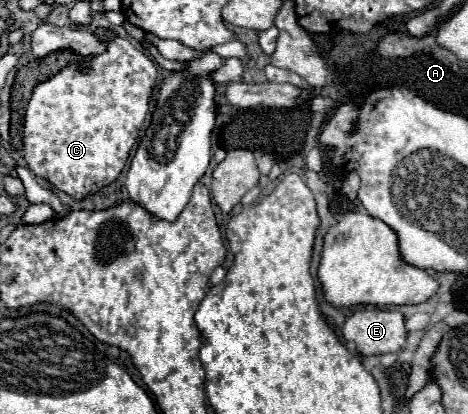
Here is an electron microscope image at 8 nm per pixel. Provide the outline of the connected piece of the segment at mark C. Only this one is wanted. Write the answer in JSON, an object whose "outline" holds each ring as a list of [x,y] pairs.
{"outline":[[[116,37],[114,41],[108,43],[106,53],[96,55],[96,57],[92,59],[92,63],[90,63],[88,69],[82,69],[82,71],[80,71],[78,65],[68,65],[68,67],[64,67],[56,77],[48,79],[48,81],[44,81],[44,83],[40,83],[40,85],[36,85],[36,89],[34,89],[34,93],[32,93],[32,99],[30,99],[28,107],[26,107],[24,137],[22,137],[22,143],[24,143],[24,161],[26,161],[26,165],[30,167],[30,171],[32,171],[34,175],[38,175],[38,177],[44,177],[46,181],[50,181],[50,185],[52,185],[54,189],[64,191],[64,193],[68,193],[68,195],[74,197],[74,199],[86,199],[86,197],[90,197],[92,193],[100,191],[102,187],[110,185],[110,183],[120,175],[120,171],[122,171],[122,167],[126,165],[126,161],[128,161],[128,157],[130,157],[130,151],[132,151],[132,147],[134,147],[134,143],[136,143],[136,139],[138,139],[138,135],[140,135],[140,129],[142,129],[144,119],[146,119],[148,109],[150,109],[150,99],[152,99],[152,91],[154,91],[154,87],[156,87],[156,81],[158,81],[158,69],[156,69],[156,65],[154,65],[154,61],[152,61],[142,49],[138,49],[132,41],[122,39],[122,37]]]}

